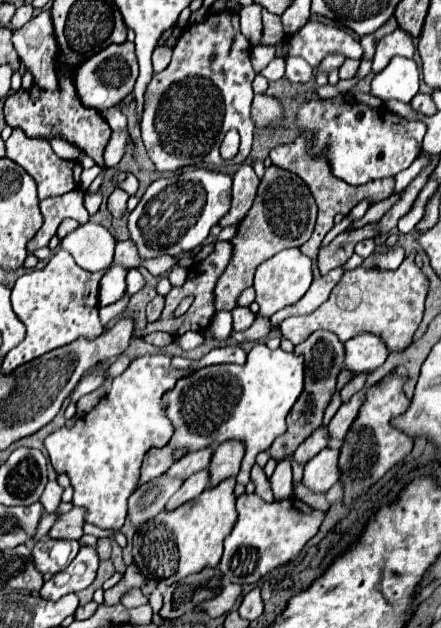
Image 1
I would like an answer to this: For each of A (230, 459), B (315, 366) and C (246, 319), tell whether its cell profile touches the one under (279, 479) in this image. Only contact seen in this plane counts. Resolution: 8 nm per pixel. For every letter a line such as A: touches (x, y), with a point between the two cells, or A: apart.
A: apart
B: touches (284, 459)
C: apart

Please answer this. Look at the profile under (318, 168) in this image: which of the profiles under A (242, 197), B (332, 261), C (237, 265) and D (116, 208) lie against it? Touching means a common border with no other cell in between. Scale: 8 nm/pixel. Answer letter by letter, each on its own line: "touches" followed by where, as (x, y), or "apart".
A: apart
B: touches (317, 256)
C: touches (313, 199)
D: apart

